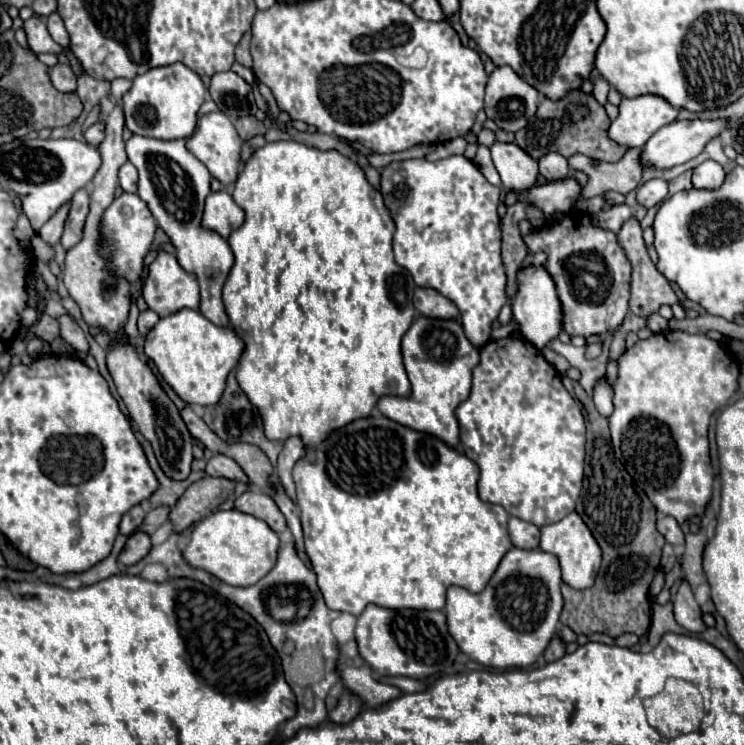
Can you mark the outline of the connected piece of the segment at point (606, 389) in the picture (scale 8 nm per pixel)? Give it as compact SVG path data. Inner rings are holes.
M602 376L602 378L596 382L596 386L594 386L594 396L592 396L592 400L594 400L596 410L598 410L602 416L606 416L606 418L608 418L608 416L612 414L612 410L614 410L612 396L614 396L614 386L608 384L606 376Z

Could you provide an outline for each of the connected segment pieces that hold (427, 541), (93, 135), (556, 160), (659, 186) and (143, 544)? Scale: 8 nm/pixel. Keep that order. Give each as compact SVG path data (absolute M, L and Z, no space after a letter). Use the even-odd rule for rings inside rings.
M374 414L370 418L362 418L356 422L350 422L348 426L332 432L320 446L314 448L312 460L298 460L294 466L294 482L296 482L296 494L298 494L298 506L300 506L300 520L304 530L304 544L306 554L312 562L312 568L318 576L318 588L326 600L326 606L330 610L348 612L354 616L360 616L368 604L376 604L390 610L400 608L412 608L412 610L444 610L446 604L446 590L448 586L460 586L466 588L472 594L478 594L486 588L488 580L496 572L500 560L504 554L512 548L510 536L508 536L508 512L502 506L486 504L478 498L476 482L478 482L478 466L466 458L460 450L454 450L440 442L438 438L430 434L422 434L416 430L410 430L382 414Z
M98 122L98 124L90 126L90 128L84 132L84 138L86 138L86 144L90 144L90 146L98 148L98 146L100 146L100 142L104 140L104 124L102 124L102 122Z
M546 154L544 158L540 158L538 164L540 164L540 174L552 182L566 180L570 176L568 162L560 158L560 154Z
M654 178L636 190L636 202L648 210L648 208L656 206L658 202L662 202L666 198L666 194L668 194L668 184L664 180Z
M134 532L132 536L128 536L124 550L118 556L118 564L122 566L132 566L136 562L140 562L150 550L150 536L144 532Z

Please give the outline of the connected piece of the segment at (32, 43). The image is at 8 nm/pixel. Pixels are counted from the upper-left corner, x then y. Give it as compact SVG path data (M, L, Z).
M32 16L30 20L26 20L24 30L28 36L28 46L34 54L40 54L40 52L62 54L62 46L54 42L54 38L50 36L50 32L46 28L46 22L40 16Z

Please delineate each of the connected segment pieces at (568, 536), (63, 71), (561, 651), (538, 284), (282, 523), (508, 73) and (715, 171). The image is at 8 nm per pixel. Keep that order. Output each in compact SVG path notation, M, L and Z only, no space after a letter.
M572 512L566 518L554 522L554 524L546 524L542 528L542 540L540 540L540 550L554 554L560 560L560 568L562 568L562 582L576 588L576 590L586 590L594 584L594 578L600 570L600 546L598 542L592 538L588 526L584 526L582 518Z
M56 64L50 68L50 78L56 90L70 94L76 92L76 76L68 64Z
M556 636L550 644L548 644L548 648L544 650L544 660L546 660L546 664L550 664L550 662L556 662L556 660L560 660L562 656L566 654L566 648L564 648L564 642Z
M530 264L530 266L518 270L518 274L516 274L516 292L512 296L512 320L516 320L516 324L520 326L522 336L532 346L536 346L538 350L542 350L548 342L556 340L558 334L562 332L564 312L562 312L562 304L558 300L556 282L550 276L550 272L546 270L546 266Z
M248 490L236 498L236 510L264 520L276 534L282 534L286 530L286 520L268 494L256 494Z
M500 66L490 74L484 96L484 112L504 132L518 132L536 114L540 94L516 78L510 66Z
M706 160L698 168L694 168L692 184L698 190L718 190L722 186L724 178L726 178L726 170L722 168L722 164L718 164L714 160Z

